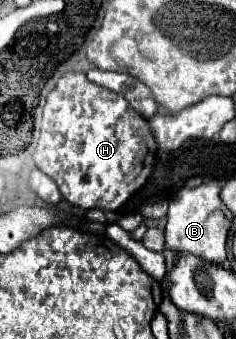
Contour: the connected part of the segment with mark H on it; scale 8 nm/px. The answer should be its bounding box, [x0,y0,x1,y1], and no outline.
[34,72,156,210]

